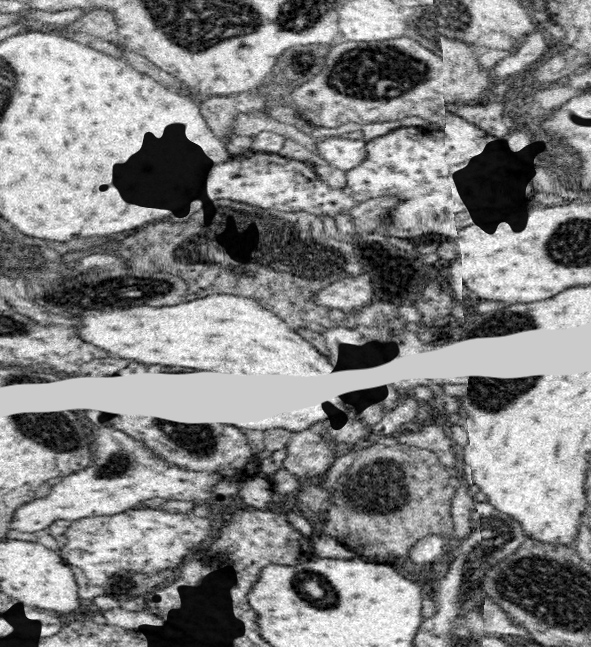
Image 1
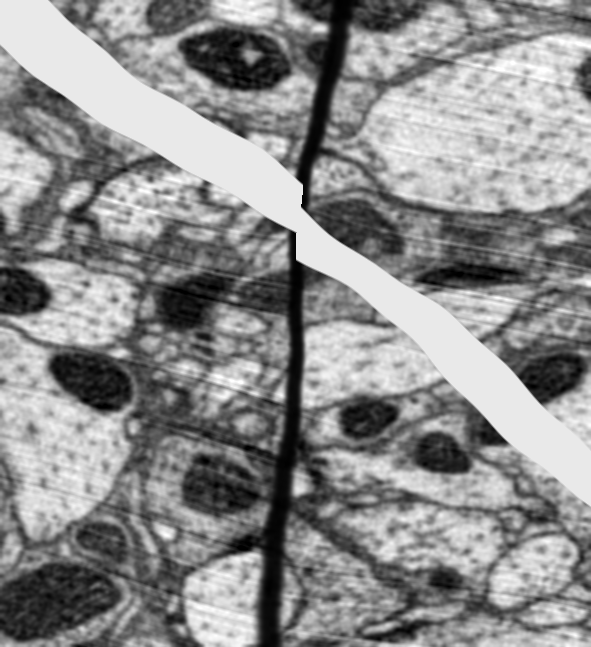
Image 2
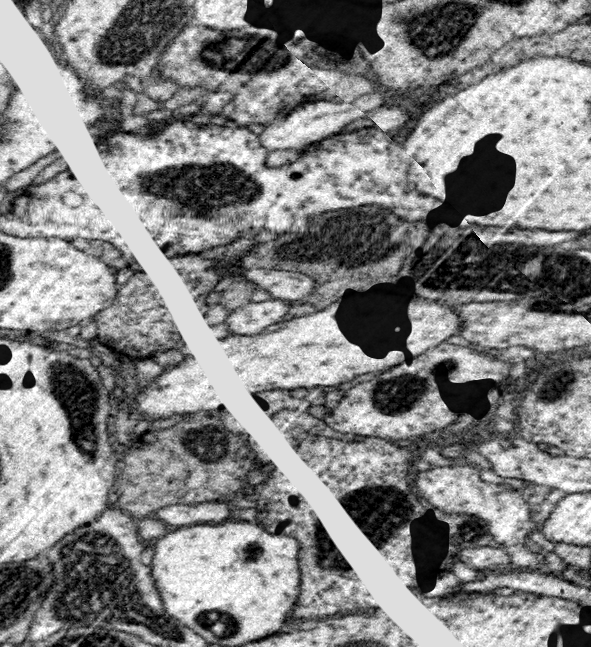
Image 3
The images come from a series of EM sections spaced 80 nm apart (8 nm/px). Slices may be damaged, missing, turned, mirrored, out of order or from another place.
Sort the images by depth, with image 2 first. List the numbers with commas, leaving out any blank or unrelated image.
2, 1, 3

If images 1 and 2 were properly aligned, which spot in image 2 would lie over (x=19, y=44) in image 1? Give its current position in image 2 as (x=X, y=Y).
(x=579, y=43)

